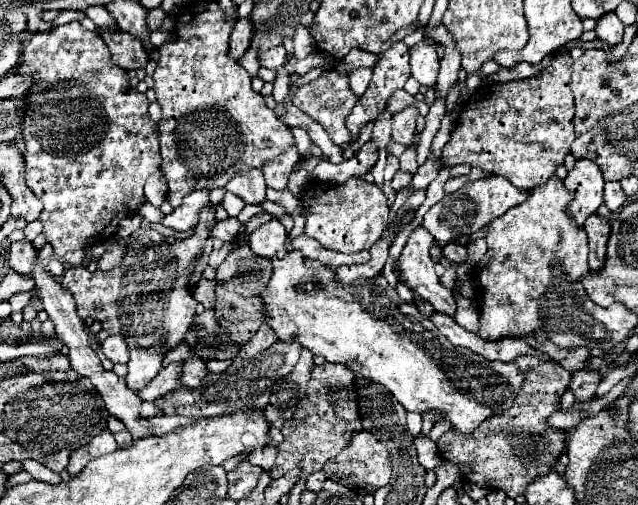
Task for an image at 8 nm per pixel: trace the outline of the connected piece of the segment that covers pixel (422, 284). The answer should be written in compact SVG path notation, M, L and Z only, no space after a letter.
M417 227L399 257L401 281L415 289L421 297L425 297L435 311L455 317L455 297L451 289L445 289L433 269L433 261L429 257L429 247L433 245L433 237L427 229Z

